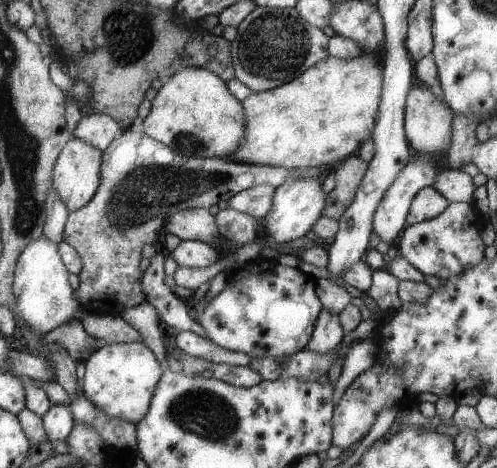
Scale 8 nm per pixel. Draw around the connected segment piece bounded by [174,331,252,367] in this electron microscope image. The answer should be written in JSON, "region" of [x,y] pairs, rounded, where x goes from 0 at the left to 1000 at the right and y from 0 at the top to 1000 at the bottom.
{"region":[[[364,707],[356,716],[350,735],[362,750],[382,763],[408,767],[416,778],[495,784],[503,780],[507,769],[497,756],[445,744],[414,720],[400,718],[384,707]]]}

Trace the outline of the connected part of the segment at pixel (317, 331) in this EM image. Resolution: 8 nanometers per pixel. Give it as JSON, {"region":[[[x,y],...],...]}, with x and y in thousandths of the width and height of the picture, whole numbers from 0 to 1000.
{"region":[[[652,660],[640,675],[628,720],[614,744],[640,759],[668,754],[684,735],[692,735],[692,709],[680,671]]]}

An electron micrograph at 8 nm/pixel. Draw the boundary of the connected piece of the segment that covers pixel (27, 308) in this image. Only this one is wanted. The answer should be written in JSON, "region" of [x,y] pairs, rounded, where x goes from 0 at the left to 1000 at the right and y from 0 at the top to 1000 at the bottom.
{"region":[[[82,502],[48,530],[30,573],[26,622],[46,684],[64,703],[89,716],[137,690],[141,679],[163,662],[159,641],[141,611],[137,573],[129,568],[125,547],[117,538],[117,519],[101,515],[91,502]]]}

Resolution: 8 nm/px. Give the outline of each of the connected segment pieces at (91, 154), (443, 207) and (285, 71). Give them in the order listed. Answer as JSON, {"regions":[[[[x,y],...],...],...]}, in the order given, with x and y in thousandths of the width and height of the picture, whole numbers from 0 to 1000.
{"regions":[[[[145,295],[119,327],[109,357],[109,393],[139,457],[183,434],[205,385],[207,323],[153,295]]],[[[873,400],[847,404],[847,410],[829,427],[819,459],[819,481],[867,470],[899,451],[905,436],[881,404]]],[[[513,15],[511,24],[477,58],[477,77],[465,90],[465,137],[473,145],[473,169],[511,194],[541,194],[586,175],[638,135],[658,128],[660,81],[644,60],[632,60],[594,21]]]]}

